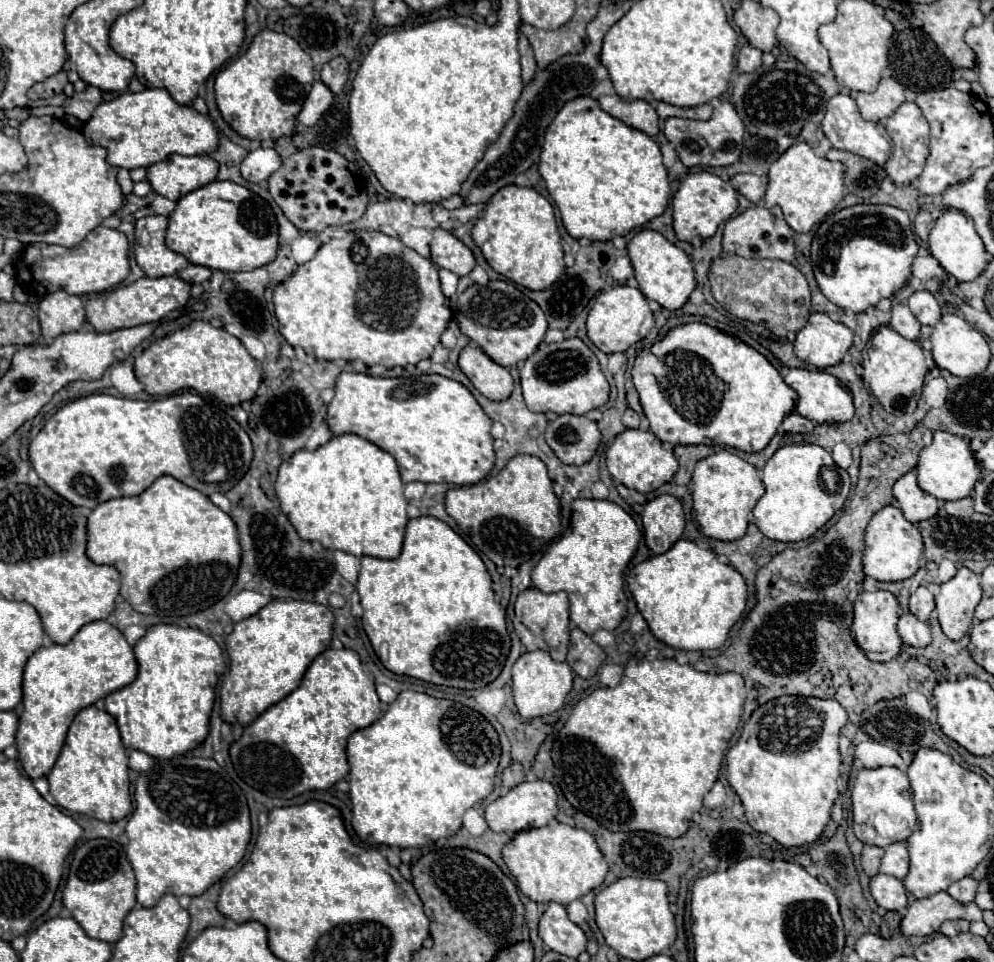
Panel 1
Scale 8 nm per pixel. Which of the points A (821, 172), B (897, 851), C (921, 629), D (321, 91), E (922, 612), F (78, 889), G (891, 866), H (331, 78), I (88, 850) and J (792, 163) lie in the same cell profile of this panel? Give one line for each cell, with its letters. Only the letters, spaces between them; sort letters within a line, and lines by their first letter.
A J
B G
C
D
E
F I
H

